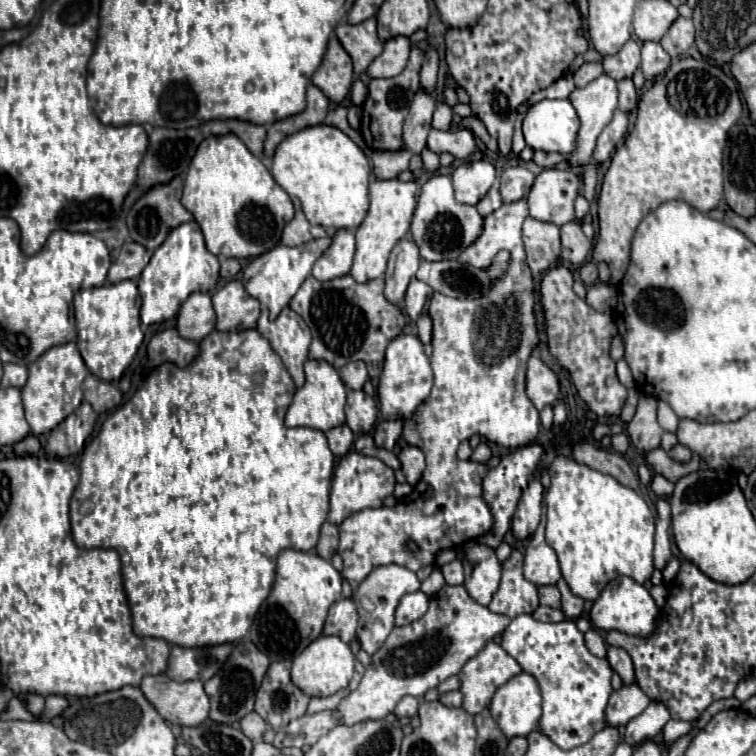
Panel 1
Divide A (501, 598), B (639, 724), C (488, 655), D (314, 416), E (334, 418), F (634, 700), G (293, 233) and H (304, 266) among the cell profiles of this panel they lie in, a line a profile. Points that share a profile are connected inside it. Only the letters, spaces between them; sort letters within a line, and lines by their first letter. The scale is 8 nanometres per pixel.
A
B
C
D E
F
G
H

